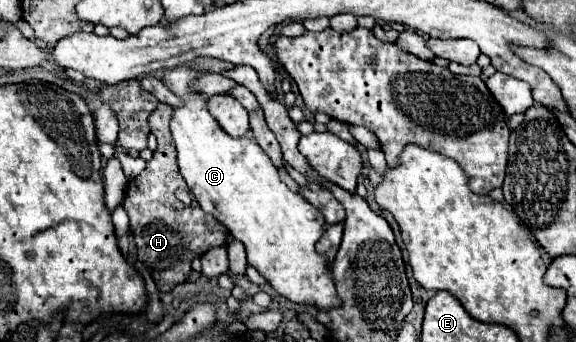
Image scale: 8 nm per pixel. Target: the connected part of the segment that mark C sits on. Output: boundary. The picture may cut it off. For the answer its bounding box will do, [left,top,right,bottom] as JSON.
[164,70,342,310]

